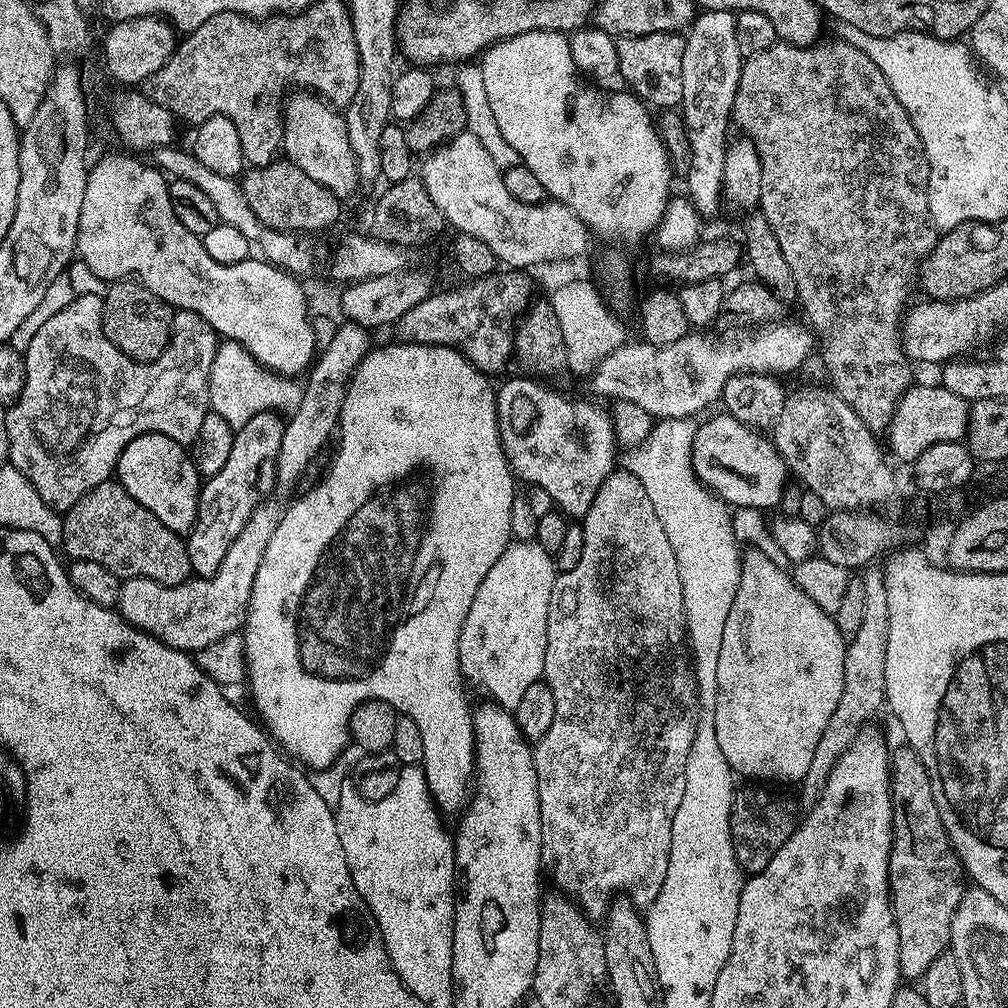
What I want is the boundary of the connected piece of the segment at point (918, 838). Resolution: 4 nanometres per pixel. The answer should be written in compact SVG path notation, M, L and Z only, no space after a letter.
M893 747L890 752L892 774L892 813L894 814L894 834L888 863L888 893L892 899L892 913L898 930L898 966L905 981L919 982L930 970L934 958L949 951L952 942L954 910L962 902L966 891L966 873L952 849L946 826L942 826L942 814L938 814L938 802L934 802L934 786L922 758L910 747Z

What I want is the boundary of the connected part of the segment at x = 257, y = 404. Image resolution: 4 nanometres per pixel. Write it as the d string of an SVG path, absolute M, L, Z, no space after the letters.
M225 339L219 341L214 362L210 366L208 402L211 411L226 418L226 422L234 430L246 426L250 418L263 412L291 414L302 402L303 393L304 385L301 381L262 367L238 342Z

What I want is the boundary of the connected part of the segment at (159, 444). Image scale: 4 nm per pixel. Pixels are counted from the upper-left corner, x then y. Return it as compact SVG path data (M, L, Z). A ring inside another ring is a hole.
M142 434L122 450L114 476L126 494L130 494L134 502L142 502L142 506L162 522L162 526L181 534L187 534L194 526L202 477L185 445L166 438L166 434Z

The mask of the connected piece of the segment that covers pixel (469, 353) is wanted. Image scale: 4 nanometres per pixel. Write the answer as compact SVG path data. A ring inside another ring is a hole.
M497 270L489 276L480 279L469 279L466 284L460 284L449 292L433 291L418 306L406 310L402 318L394 325L395 339L402 344L437 344L443 348L455 348L469 360L475 368L485 374L500 372L508 363L513 363L516 350L516 326L521 316L528 311L528 305L533 303L532 280L524 270Z

